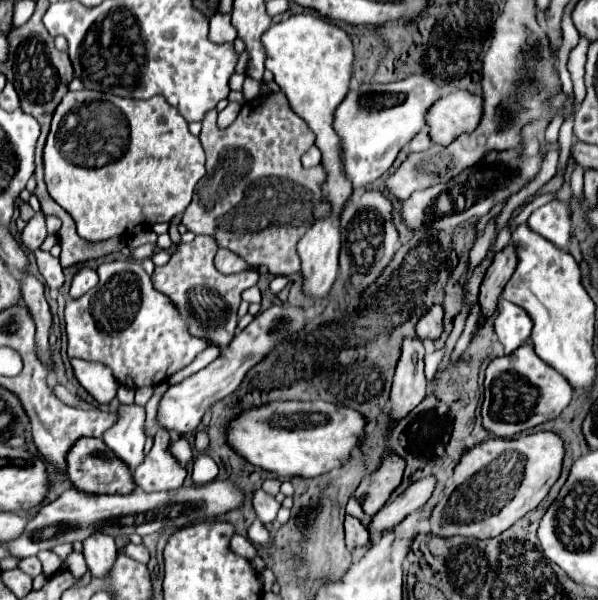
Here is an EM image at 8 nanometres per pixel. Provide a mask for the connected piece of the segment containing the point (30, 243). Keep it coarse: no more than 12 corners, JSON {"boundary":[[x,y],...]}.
{"boundary":[[34,214],[26,224],[22,244],[30,252],[46,238],[44,214]]}

